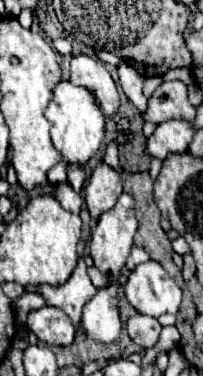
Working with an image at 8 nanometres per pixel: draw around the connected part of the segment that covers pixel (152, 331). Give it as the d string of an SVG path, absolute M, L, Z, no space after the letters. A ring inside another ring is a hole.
M135 314L133 318L127 320L127 332L129 332L131 340L137 342L141 348L151 348L159 340L161 324L151 316Z

